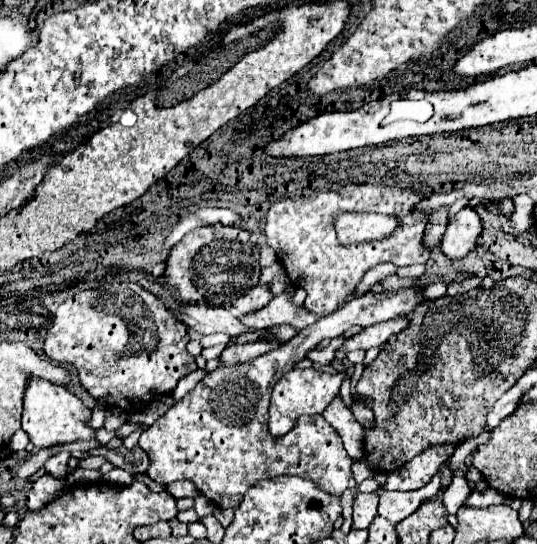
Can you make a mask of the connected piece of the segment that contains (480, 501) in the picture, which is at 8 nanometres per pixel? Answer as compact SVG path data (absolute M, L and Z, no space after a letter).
M488 488L484 492L472 492L466 500L466 506L472 506L472 508L486 508L486 506L492 506L492 504L502 504L504 496L494 490L494 488Z

